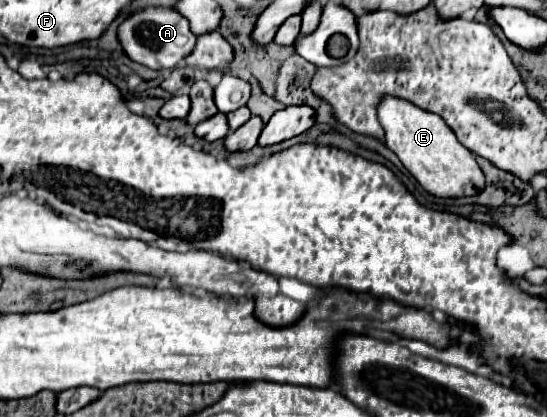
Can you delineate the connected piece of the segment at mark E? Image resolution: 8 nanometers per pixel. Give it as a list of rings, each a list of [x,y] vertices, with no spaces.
[[[386,97],[378,105],[378,119],[386,131],[386,147],[398,155],[402,165],[430,195],[460,199],[478,195],[486,187],[486,179],[474,155],[456,139],[442,117],[426,113],[410,101]]]

